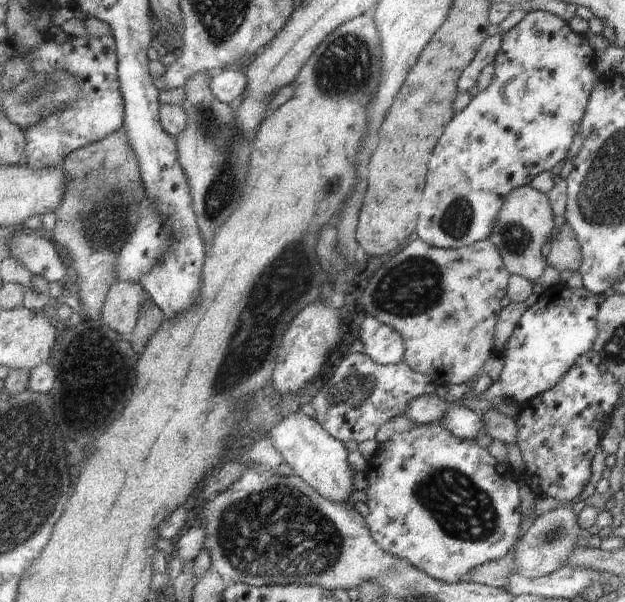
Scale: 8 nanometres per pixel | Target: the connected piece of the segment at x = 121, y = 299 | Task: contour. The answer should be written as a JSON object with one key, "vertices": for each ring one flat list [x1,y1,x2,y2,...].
{"vertices":[[115,281,104,304,101,320,121,334,133,334,141,306,152,300,141,283]]}

